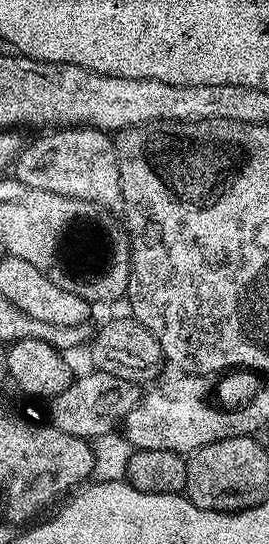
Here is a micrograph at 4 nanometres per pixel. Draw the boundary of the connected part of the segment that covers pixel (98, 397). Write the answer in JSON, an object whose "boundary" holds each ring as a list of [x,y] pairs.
{"boundary":[[[91,369],[90,374],[75,377],[60,392],[60,396],[49,399],[49,425],[55,426],[60,432],[68,432],[68,436],[76,436],[93,440],[96,436],[104,436],[115,429],[114,426],[125,421],[128,412],[137,404],[140,390],[128,380],[120,380],[120,376],[108,376],[108,372]]]}

